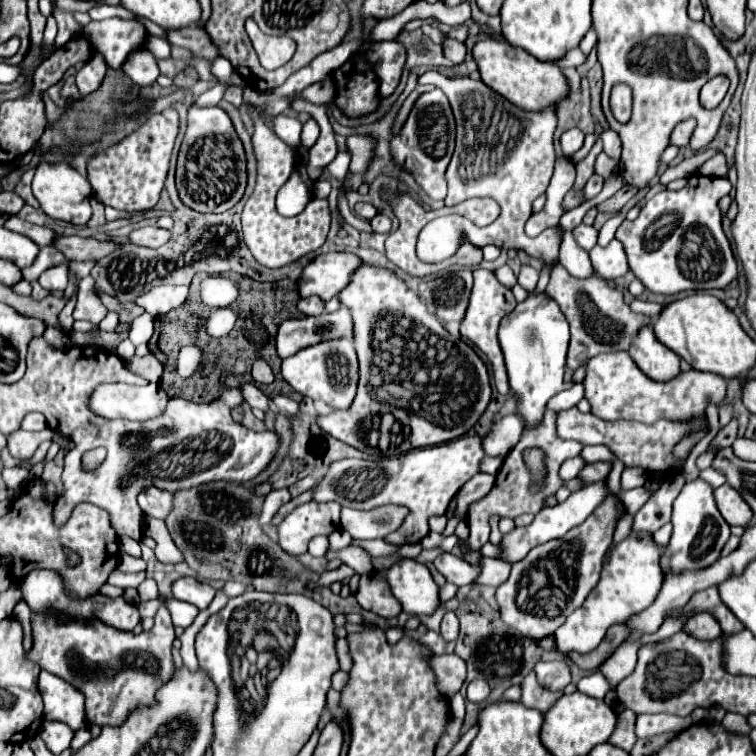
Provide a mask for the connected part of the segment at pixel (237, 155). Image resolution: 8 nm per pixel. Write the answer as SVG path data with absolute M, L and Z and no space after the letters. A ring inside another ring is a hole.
M195 103L189 107L187 111L187 129L185 129L185 137L179 149L179 157L177 157L177 169L175 169L175 183L177 183L177 193L179 199L183 201L183 205L187 205L193 211L199 213L223 213L227 209L231 209L245 191L245 183L247 183L247 173L245 173L245 153L243 153L243 145L231 125L231 119L227 117L227 113L219 107L197 107Z

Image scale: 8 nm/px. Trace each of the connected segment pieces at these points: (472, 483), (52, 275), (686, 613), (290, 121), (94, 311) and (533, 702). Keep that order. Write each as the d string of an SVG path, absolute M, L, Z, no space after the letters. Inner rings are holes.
M478 473L472 477L457 493L458 504L455 517L448 520L446 528L442 533L444 536L452 535L460 521L467 514L468 506L475 500L486 496L495 483L495 476Z
M59 263L59 265L43 271L37 281L47 291L55 291L55 289L63 291L67 287L67 265L65 263Z
M715 587L695 593L683 609L667 613L667 617L691 619L691 617L695 617L699 613L711 613L719 621L719 625L721 625L721 629L725 633L735 633L735 631L741 629L739 621L735 621L735 617L731 617L731 611L725 609L725 605L719 601L719 595L715 593Z
M275 115L273 117L273 131L277 137L281 137L289 147L293 147L299 153L303 163L307 163L307 151L301 147L301 141L299 141L301 123L297 119L287 117L287 115Z
M91 277L83 279L79 283L77 293L77 305L75 305L75 319L87 319L87 321L101 321L107 315L107 309L95 295L95 281ZM87 285L87 287L81 287Z
M531 671L525 681L523 681L523 697L521 697L521 703L531 707L531 709L539 709L541 713L545 713L563 693L557 693L557 691L549 691L545 687L541 687L541 683L537 681L535 673Z

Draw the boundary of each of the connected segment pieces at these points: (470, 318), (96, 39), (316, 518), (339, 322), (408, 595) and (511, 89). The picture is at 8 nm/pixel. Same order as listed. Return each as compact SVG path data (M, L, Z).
M475 269L473 277L475 277L475 285L473 285L473 291L471 291L471 297L469 297L469 307L467 307L465 317L461 321L461 337L469 339L473 345L477 345L485 353L485 357L489 359L489 363L493 367L495 387L501 395L505 395L505 393L509 393L509 385L507 385L507 371L505 371L505 365L503 365L503 353L501 353L499 341L497 341L497 327L499 327L499 321L507 313L511 313L517 303L515 303L515 297L513 297L511 289L503 287L497 281L497 277L493 275L493 271Z
M107 19L107 21L91 21L83 35L89 39L95 51L103 53L105 63L109 67L119 69L125 57L145 43L147 31L137 21L123 19Z
M335 501L297 505L277 527L281 549L291 555L307 553L307 543L315 535L329 535L339 527L339 509Z
M339 309L335 313L321 313L317 317L303 319L287 319L279 325L275 347L277 355L289 357L307 345L315 345L319 341L335 339L335 337L351 337L351 315L347 309Z
M403 559L385 571L385 579L405 613L429 615L439 607L439 587L425 565Z
M487 37L473 45L471 55L477 63L483 83L489 85L491 89L495 89L499 95L503 95L513 105L519 105L521 109L539 111L539 109L545 109L547 105L557 105L563 97L567 97L569 85L567 85L567 79L561 73L561 69L555 63L543 63L543 61L535 59L531 53L527 53L519 47L513 47L513 45Z

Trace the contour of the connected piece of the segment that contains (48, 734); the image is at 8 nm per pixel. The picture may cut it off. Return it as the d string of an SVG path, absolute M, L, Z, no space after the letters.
M43 721L43 729L39 735L53 755L59 755L69 749L73 739L73 731L59 721Z

